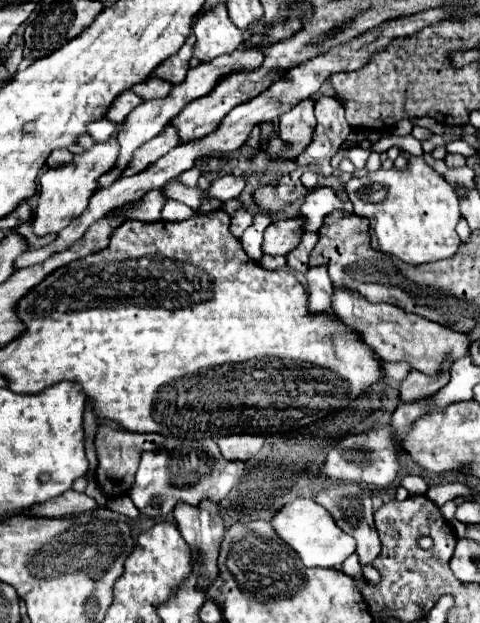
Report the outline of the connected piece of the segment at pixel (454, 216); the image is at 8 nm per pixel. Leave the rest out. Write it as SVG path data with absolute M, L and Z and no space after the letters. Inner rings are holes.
M412 156L412 168L406 172L390 168L370 172L364 178L350 178L344 190L354 204L354 214L370 220L372 246L376 250L392 254L406 264L426 264L456 254L460 238L454 228L462 218L458 196L422 158Z

